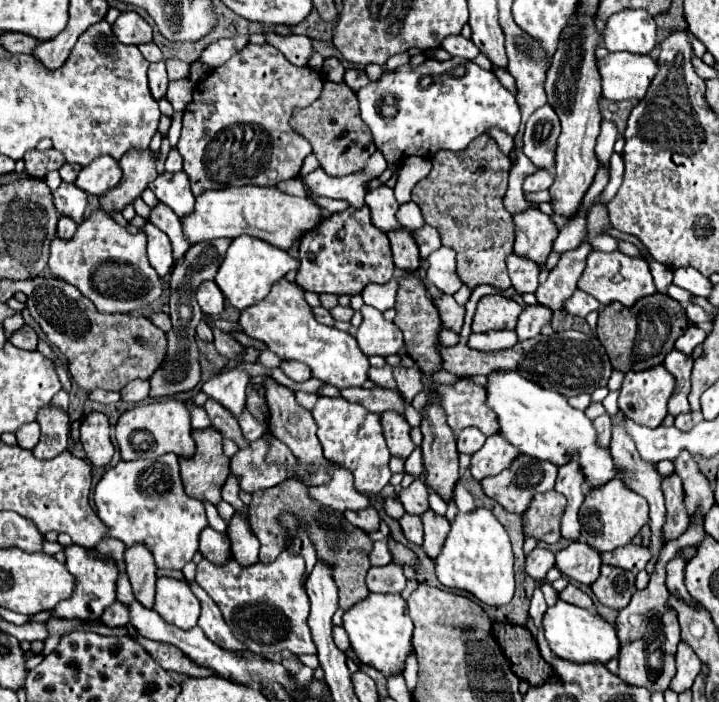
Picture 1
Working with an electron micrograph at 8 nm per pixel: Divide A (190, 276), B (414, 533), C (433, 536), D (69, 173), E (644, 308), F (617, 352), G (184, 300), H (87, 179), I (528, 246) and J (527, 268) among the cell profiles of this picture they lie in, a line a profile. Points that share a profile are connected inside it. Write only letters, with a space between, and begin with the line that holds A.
A G
B
C
D
E F
H
I
J

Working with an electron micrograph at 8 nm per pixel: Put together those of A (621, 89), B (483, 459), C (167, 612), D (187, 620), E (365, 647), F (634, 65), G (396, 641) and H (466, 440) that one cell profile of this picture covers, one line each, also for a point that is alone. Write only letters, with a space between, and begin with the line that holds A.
A F
B
C D
E G
H

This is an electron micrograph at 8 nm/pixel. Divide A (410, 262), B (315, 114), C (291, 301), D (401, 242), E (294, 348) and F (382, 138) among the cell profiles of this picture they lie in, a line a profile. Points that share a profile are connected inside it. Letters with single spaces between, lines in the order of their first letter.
A D
B
C E
F

